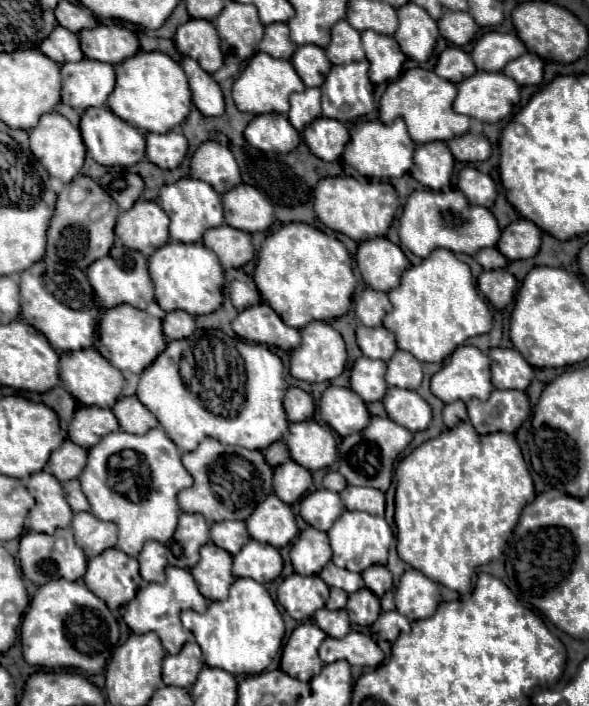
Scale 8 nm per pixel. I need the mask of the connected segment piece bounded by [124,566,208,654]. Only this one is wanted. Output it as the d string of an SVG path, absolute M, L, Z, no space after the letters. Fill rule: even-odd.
M168 566L166 568L166 582L162 584L146 584L144 588L138 590L136 598L126 606L124 612L124 622L128 624L128 628L136 634L144 634L144 632L156 632L162 640L162 646L170 652L170 654L178 654L182 644L188 642L188 632L184 630L182 622L180 622L180 612L182 610L196 610L196 612L206 612L208 608L208 600L198 592L198 586L192 578L192 574L184 568L176 568L176 566Z

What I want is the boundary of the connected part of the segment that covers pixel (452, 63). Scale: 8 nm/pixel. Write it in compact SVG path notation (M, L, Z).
M448 46L440 56L438 56L438 64L434 68L434 72L438 76L442 76L444 80L450 80L454 84L462 82L466 76L472 76L476 72L476 66L470 58L470 54L466 54L464 50L456 48L456 46Z

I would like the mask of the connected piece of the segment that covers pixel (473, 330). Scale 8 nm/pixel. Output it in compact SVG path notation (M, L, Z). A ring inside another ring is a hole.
M436 248L418 266L410 266L396 288L388 292L392 312L384 316L384 326L396 334L400 350L412 352L420 362L442 362L466 340L492 330L492 314L478 292L470 266L446 248Z

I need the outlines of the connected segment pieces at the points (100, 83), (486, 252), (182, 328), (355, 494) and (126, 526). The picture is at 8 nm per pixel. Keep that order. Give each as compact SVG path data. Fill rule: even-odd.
M84 58L80 62L66 62L62 70L62 102L74 110L86 110L92 106L104 106L106 98L114 90L112 64Z
M484 248L476 256L476 262L482 264L484 270L494 270L494 268L506 268L508 260L498 252L498 248Z
M174 310L164 316L164 334L170 340L180 340L192 336L196 330L196 320L188 312Z
M346 486L340 496L346 510L364 510L370 514L384 516L384 492L378 492L376 488Z
M152 428L150 432L136 436L128 432L112 432L110 436L104 436L100 444L88 450L88 462L86 468L80 474L82 492L86 494L90 502L90 510L94 516L106 522L114 522L118 526L118 548L126 552L128 556L138 556L146 540L158 540L168 542L176 530L180 508L176 502L176 496L180 490L192 486L194 478L180 462L180 452L176 444L168 438L168 434L162 428Z

